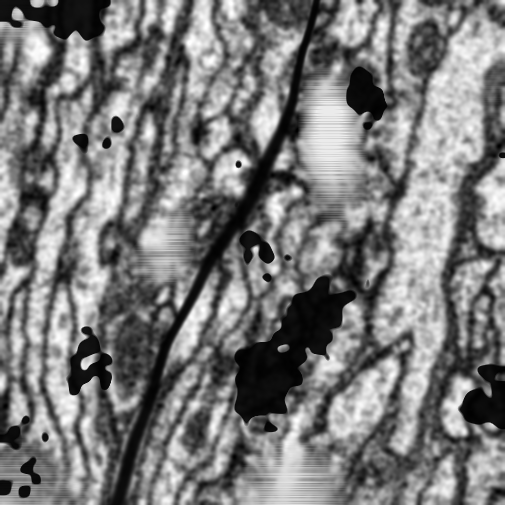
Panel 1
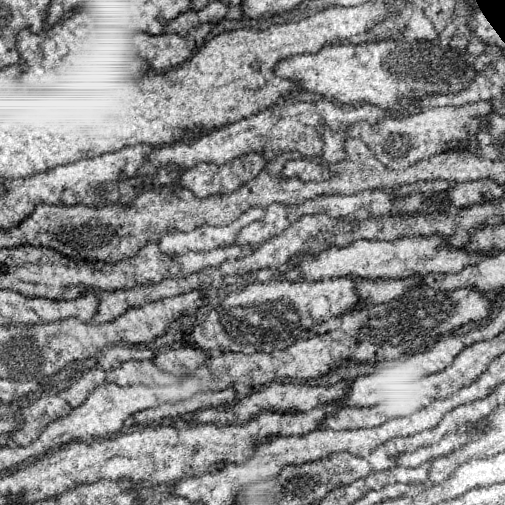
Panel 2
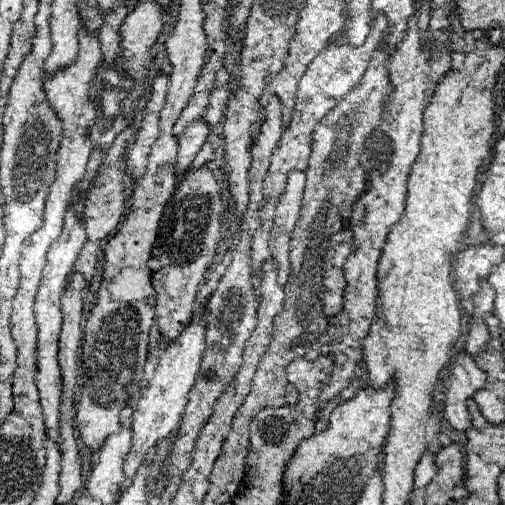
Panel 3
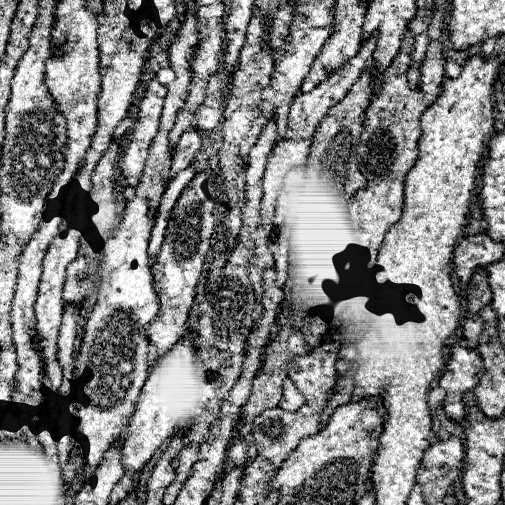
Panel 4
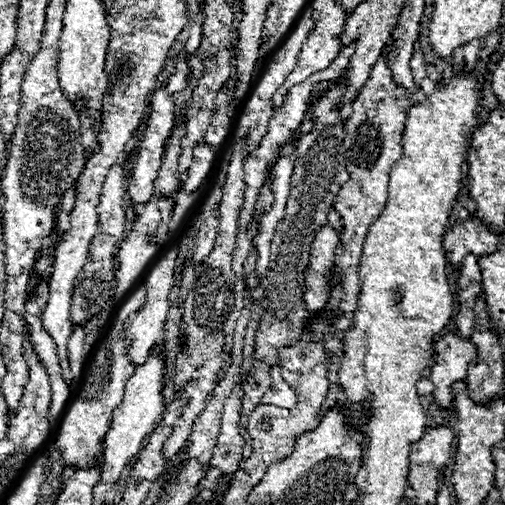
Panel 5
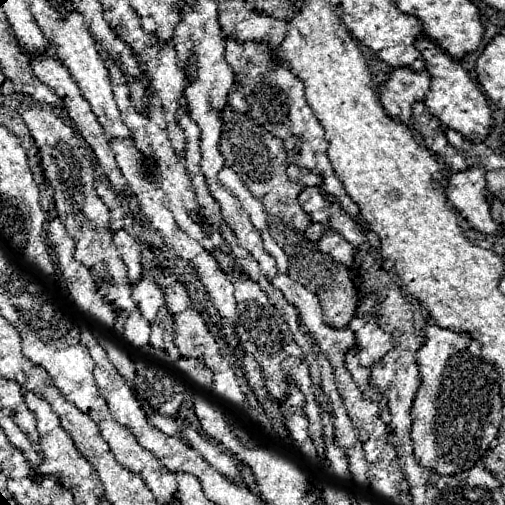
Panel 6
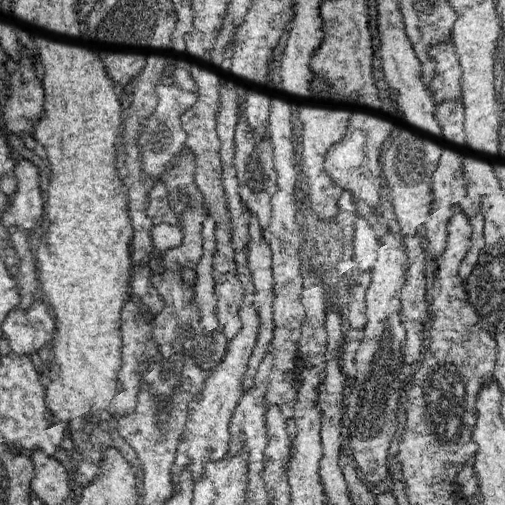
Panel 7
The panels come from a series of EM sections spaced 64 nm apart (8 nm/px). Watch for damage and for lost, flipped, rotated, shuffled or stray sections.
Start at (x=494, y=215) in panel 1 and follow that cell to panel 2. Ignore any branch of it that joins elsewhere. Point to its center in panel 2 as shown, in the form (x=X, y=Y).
(x=74, y=52)

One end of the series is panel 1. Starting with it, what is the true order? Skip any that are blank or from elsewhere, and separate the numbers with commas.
1, 2, 3, 4, 5, 6, 7

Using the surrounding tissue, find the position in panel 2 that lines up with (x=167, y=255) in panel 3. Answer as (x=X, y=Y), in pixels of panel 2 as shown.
(x=297, y=325)

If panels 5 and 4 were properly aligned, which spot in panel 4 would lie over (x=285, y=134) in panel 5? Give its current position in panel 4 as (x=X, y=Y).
(x=298, y=141)

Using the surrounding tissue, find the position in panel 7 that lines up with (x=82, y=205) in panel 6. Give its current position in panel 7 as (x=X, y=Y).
(x=375, y=371)

